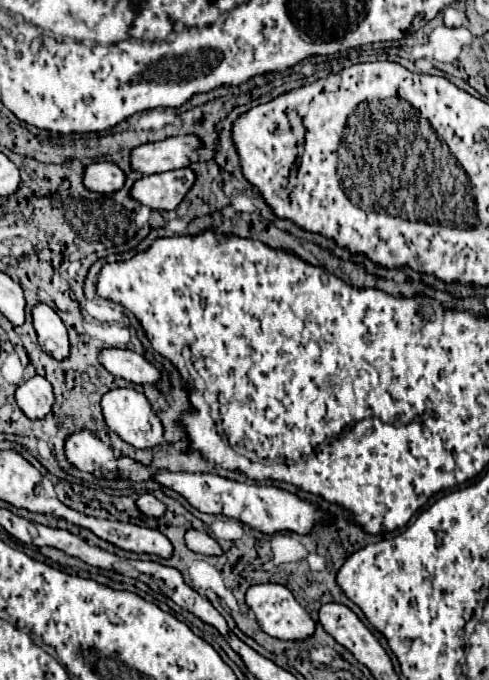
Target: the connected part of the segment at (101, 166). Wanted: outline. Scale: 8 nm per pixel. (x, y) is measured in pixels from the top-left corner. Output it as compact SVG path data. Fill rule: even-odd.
M94 161L84 167L84 185L96 193L114 193L124 185L124 173L116 163Z

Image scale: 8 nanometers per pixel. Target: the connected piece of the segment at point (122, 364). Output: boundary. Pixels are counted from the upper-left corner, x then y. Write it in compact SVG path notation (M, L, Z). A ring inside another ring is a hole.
M102 349L100 351L100 363L106 371L110 371L114 377L122 377L130 383L146 385L160 379L160 373L154 365L150 365L142 355L130 351L130 349Z

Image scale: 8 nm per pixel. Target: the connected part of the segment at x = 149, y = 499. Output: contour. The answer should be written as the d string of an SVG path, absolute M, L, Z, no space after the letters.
M150 493L140 495L140 497L136 499L136 507L138 507L142 513L152 515L152 517L162 517L162 515L164 515L164 511L166 511L164 503L162 503L162 501L158 501L158 499L156 499L154 495L150 495Z

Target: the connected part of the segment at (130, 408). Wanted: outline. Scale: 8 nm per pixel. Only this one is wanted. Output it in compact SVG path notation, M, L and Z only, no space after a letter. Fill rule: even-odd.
M120 387L110 389L102 395L100 407L108 429L114 431L126 443L130 443L132 447L146 449L162 441L162 423L156 417L156 413L150 409L150 403L146 401L146 397L142 397L142 393L138 393L136 389L120 389Z

